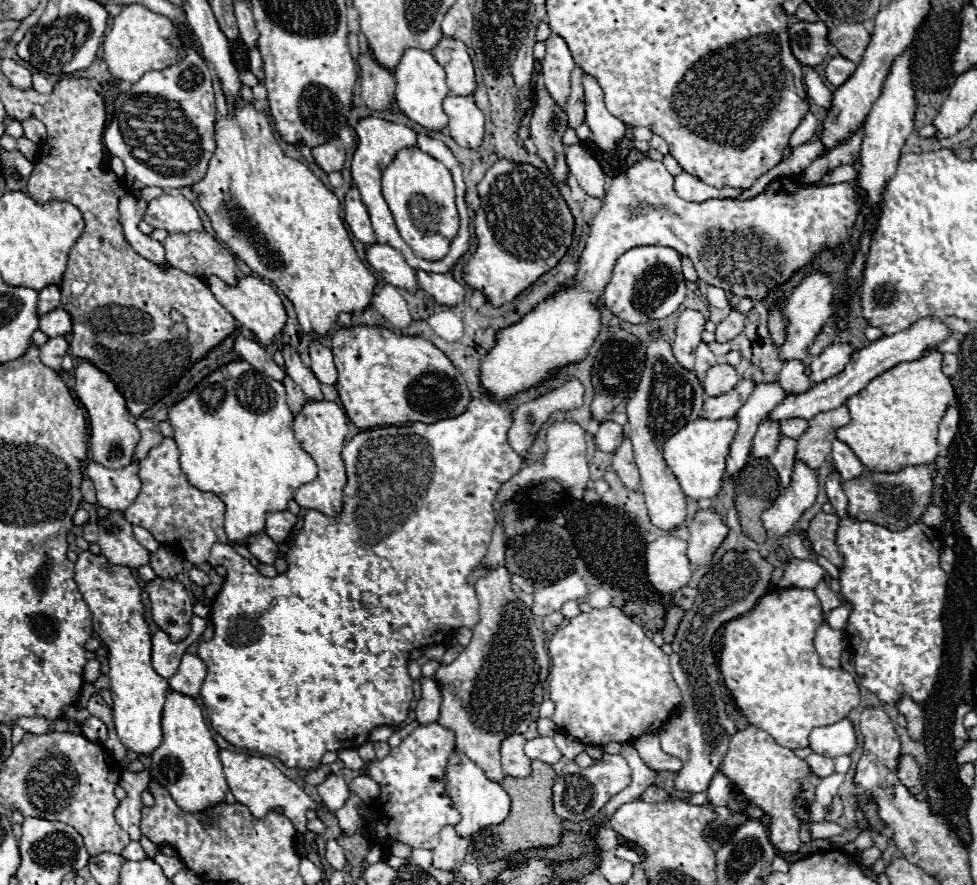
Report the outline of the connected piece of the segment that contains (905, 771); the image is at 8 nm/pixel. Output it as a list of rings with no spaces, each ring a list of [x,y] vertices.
[[[901,756],[899,764],[897,764],[897,778],[901,784],[907,786],[907,790],[915,796],[923,794],[923,782],[919,778],[919,766],[911,756]]]

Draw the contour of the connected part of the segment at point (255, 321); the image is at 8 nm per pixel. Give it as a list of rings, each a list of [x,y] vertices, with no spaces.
[[[209,276],[207,286],[209,286],[209,290],[213,292],[213,296],[217,298],[217,302],[219,302],[243,328],[249,328],[249,330],[255,334],[255,338],[257,338],[257,342],[259,342],[261,346],[269,346],[269,344],[275,340],[275,336],[283,330],[283,326],[285,326],[285,322],[287,322],[287,310],[285,310],[283,302],[281,302],[279,294],[277,294],[267,282],[263,282],[261,278],[257,278],[257,276],[241,276],[239,282],[237,282],[237,286],[229,288],[223,280],[217,280],[217,276]]]

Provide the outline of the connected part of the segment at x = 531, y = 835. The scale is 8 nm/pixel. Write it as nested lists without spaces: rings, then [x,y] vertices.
[[[539,760],[533,762],[533,772],[527,778],[505,776],[501,786],[511,796],[511,812],[501,824],[485,828],[485,830],[477,832],[477,836],[469,838],[469,852],[477,864],[487,864],[487,862],[493,862],[499,858],[507,858],[521,850],[557,846],[561,842],[563,818],[559,818],[555,814],[553,798],[551,798],[551,788],[555,784],[555,778],[557,776],[555,776],[553,768]]]

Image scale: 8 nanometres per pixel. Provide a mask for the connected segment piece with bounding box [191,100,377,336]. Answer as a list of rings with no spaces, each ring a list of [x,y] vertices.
[[[239,100],[239,102],[233,102],[233,104],[229,104],[229,116],[227,118],[221,118],[219,122],[217,122],[217,150],[215,150],[215,154],[213,154],[213,160],[209,162],[209,170],[207,170],[207,174],[205,174],[205,178],[203,180],[199,180],[195,186],[191,186],[197,194],[201,194],[201,198],[199,198],[199,206],[201,206],[201,210],[207,214],[207,218],[211,220],[211,226],[213,226],[213,230],[215,230],[215,234],[255,272],[255,274],[259,274],[259,276],[263,276],[263,278],[267,278],[267,280],[271,280],[291,302],[293,302],[293,306],[295,306],[295,312],[297,312],[297,318],[299,318],[299,324],[301,324],[301,330],[303,332],[315,332],[315,334],[319,334],[319,336],[325,336],[329,330],[331,330],[331,326],[337,322],[337,316],[341,314],[341,312],[349,312],[349,314],[353,314],[353,312],[363,312],[363,310],[367,310],[369,306],[371,306],[371,298],[373,298],[373,288],[375,288],[375,284],[377,284],[377,278],[375,278],[375,274],[357,258],[357,252],[355,252],[355,248],[353,248],[353,244],[351,244],[351,238],[349,238],[349,232],[347,232],[347,228],[343,226],[343,220],[341,220],[341,216],[339,216],[339,200],[337,200],[337,196],[303,164],[303,162],[297,162],[297,160],[293,160],[293,158],[289,158],[289,156],[285,156],[283,154],[283,150],[279,148],[279,144],[277,144],[277,140],[275,140],[275,136],[273,136],[273,132],[271,132],[271,126],[269,126],[269,120],[267,120],[267,114],[263,114],[263,112],[259,112],[259,110],[255,110],[253,108],[253,104],[249,104],[249,102],[245,102],[245,100]]]

